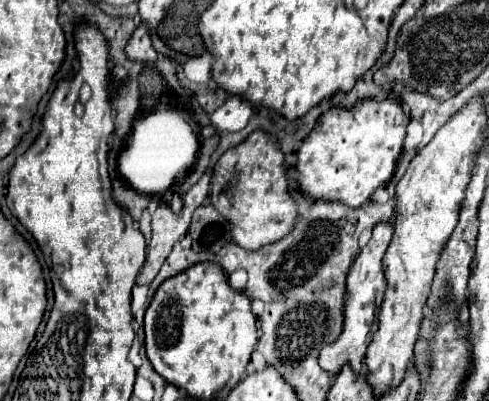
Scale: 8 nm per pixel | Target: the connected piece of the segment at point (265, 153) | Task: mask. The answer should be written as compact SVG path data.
M265 129L253 131L243 143L221 155L211 179L211 203L231 221L233 239L245 249L259 249L285 237L297 221L297 201L289 191L285 155L275 135Z

